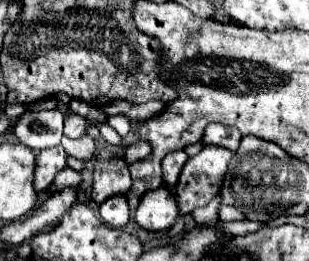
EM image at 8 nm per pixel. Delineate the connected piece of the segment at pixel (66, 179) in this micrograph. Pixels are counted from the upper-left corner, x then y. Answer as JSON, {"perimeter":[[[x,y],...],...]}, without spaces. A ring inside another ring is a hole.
{"perimeter":[[[65,167],[61,173],[57,173],[55,181],[53,181],[53,187],[55,191],[61,191],[61,189],[67,189],[67,187],[81,187],[83,183],[83,175],[79,171],[73,171],[71,167]]]}

